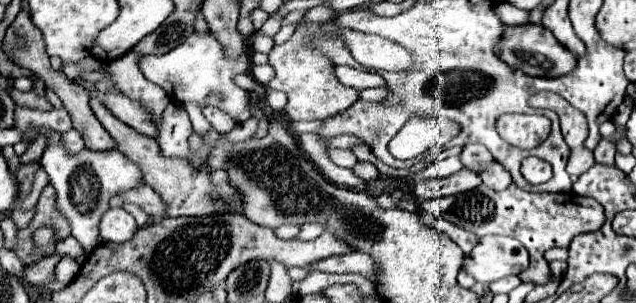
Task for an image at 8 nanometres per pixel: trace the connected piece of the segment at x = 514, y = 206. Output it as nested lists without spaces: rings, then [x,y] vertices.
[[[511,183],[507,189],[503,191],[495,191],[487,185],[479,185],[473,191],[461,193],[461,195],[449,195],[449,197],[437,197],[431,201],[425,201],[421,205],[429,215],[445,219],[455,223],[461,229],[467,229],[475,235],[511,235],[515,239],[519,239],[523,243],[523,247],[529,251],[529,267],[519,275],[521,283],[544,284],[551,278],[551,270],[547,261],[545,261],[545,251],[549,247],[568,248],[571,239],[579,233],[591,233],[601,229],[601,223],[605,223],[605,213],[603,213],[602,205],[599,205],[595,199],[589,197],[579,197],[575,193],[529,193],[529,191],[521,191],[515,183]]]

